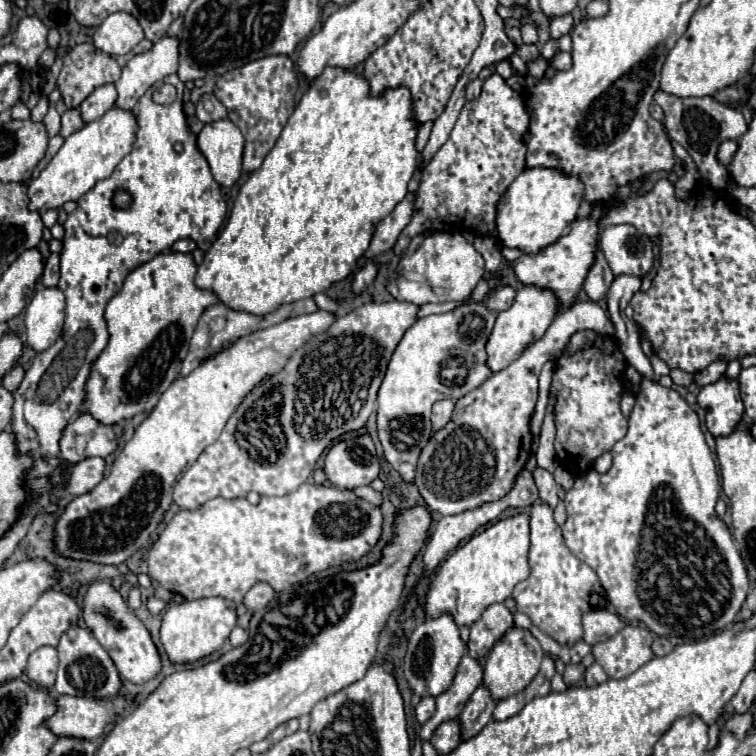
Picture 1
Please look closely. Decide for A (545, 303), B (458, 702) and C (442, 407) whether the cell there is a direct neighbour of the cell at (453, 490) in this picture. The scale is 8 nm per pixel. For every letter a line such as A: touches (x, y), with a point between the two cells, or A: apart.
A: touches (530, 345)
B: apart
C: touches (449, 420)

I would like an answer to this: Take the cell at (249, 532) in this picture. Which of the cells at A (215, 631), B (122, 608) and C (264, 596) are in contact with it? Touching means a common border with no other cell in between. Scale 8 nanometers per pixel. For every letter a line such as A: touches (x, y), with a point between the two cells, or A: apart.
A: touches (214, 595)
B: apart
C: touches (256, 583)

